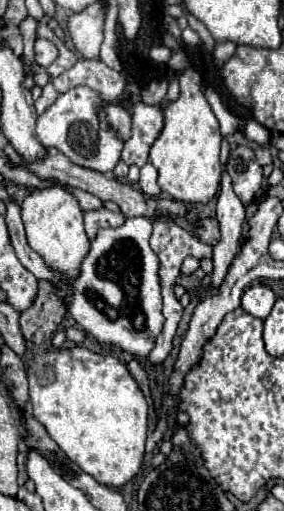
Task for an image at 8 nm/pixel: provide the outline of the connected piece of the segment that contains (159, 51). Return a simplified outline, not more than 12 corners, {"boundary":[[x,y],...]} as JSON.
{"boundary":[[163,44],[150,49],[149,56],[157,63],[167,63],[171,51]]}

